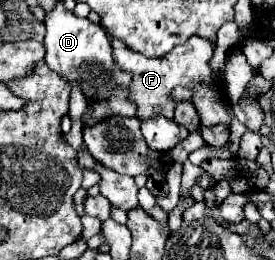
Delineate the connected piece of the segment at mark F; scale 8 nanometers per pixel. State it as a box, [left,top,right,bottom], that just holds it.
[111,36,231,128]

